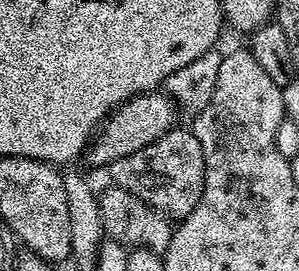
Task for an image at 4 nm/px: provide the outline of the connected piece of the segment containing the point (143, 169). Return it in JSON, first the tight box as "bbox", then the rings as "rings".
{"bbox":[111,127,203,219],"rings":[[[174,127],[150,145],[143,147],[141,151],[135,151],[113,162],[111,172],[112,184],[116,188],[127,190],[170,218],[183,219],[191,211],[195,211],[203,195],[203,147],[199,147],[199,139],[188,128]]]}

